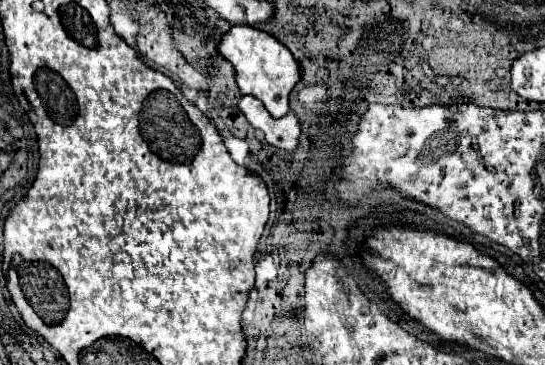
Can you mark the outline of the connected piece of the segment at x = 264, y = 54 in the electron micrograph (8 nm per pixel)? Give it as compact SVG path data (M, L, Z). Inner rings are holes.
M237 24L221 36L217 52L233 64L241 94L249 94L261 100L273 118L281 118L289 112L289 92L301 80L301 70L285 46L253 26Z

